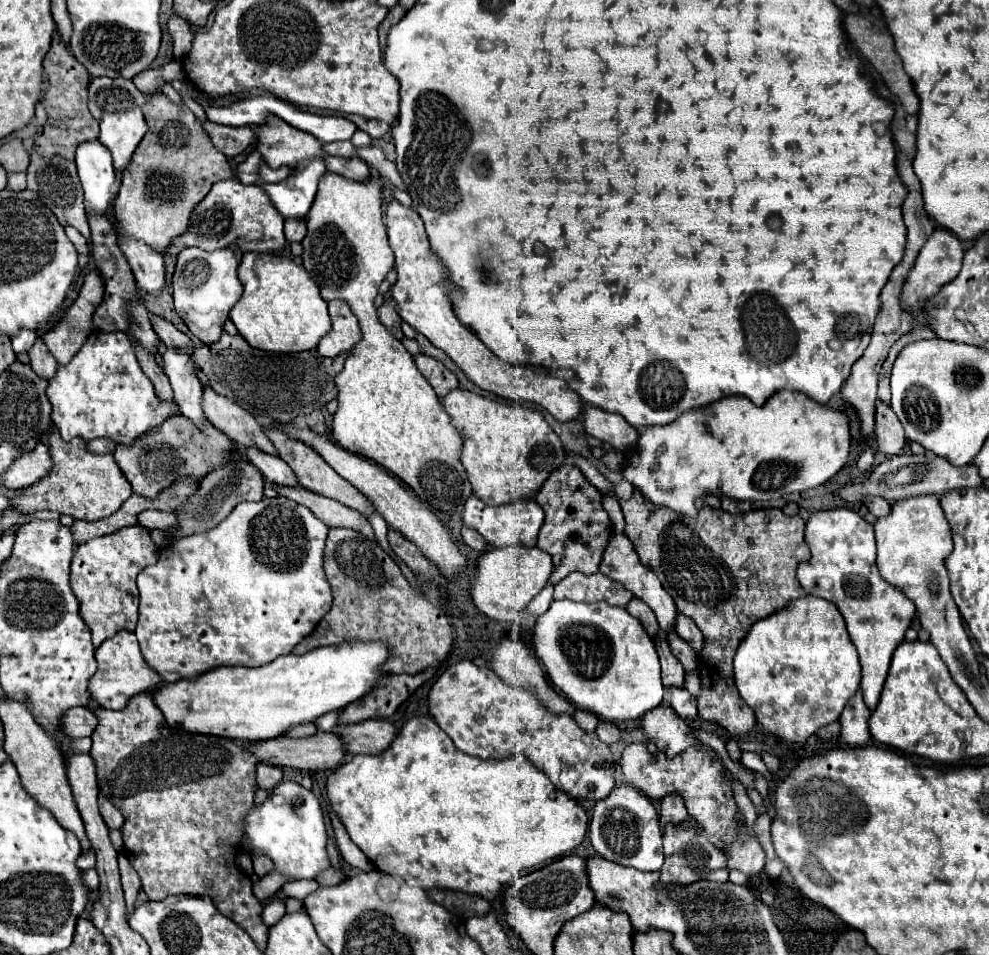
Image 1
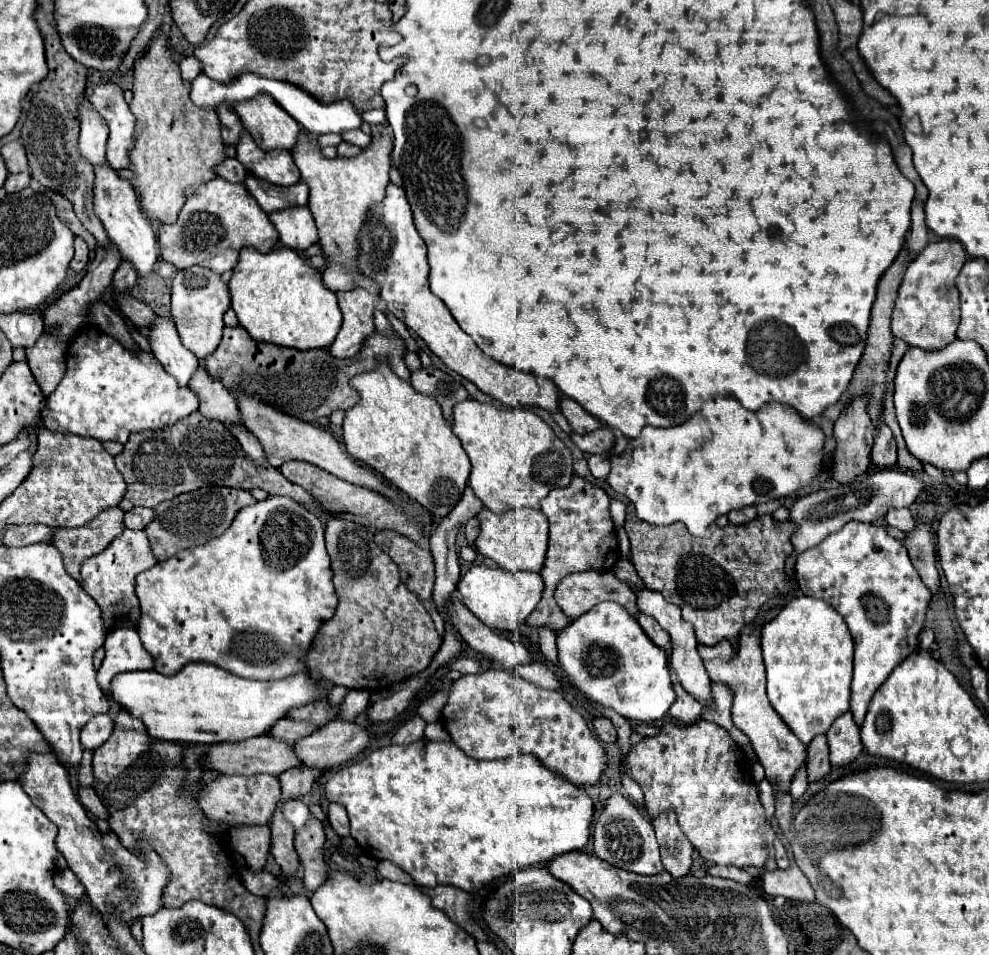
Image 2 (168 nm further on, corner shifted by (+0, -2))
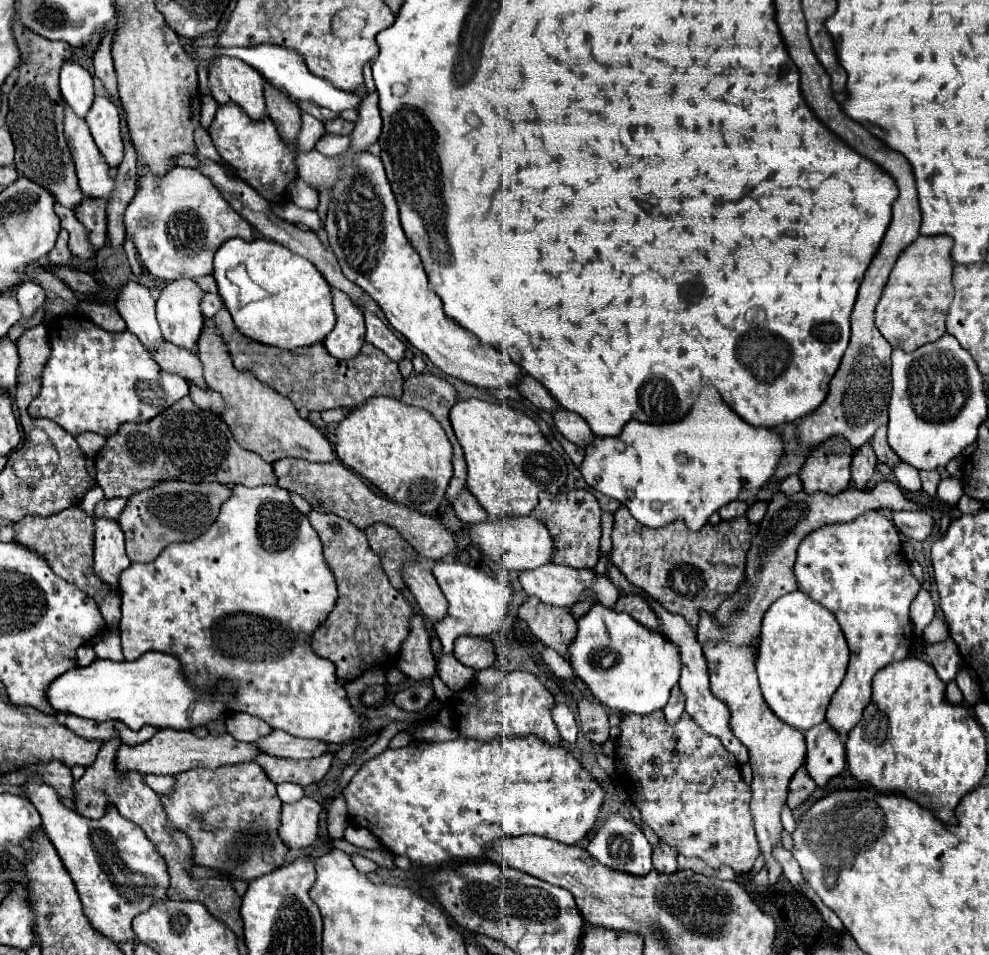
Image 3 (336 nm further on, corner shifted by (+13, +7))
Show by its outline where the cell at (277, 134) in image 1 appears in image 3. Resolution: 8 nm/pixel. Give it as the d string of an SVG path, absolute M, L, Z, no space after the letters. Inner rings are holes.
M220 58L208 70L208 84L212 98L222 104L240 106L252 120L268 118L266 100L264 100L264 78L244 66L236 58Z

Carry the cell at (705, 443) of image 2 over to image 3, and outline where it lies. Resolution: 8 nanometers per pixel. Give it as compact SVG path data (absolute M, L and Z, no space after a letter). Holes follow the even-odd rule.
M704 386L690 412L672 424L644 424L630 420L618 436L594 438L586 446L580 472L588 486L620 500L630 514L644 526L660 528L676 520L684 520L688 530L700 530L712 512L736 500L742 490L762 488L778 468L784 456L784 438L772 428L752 426L744 422L730 406L724 404L716 388Z

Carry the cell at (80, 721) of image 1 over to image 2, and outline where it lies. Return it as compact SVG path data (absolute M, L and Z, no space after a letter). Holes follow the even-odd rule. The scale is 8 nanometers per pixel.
M95 715L83 729L81 729L81 745L85 749L97 749L101 743L109 739L113 733L113 715Z

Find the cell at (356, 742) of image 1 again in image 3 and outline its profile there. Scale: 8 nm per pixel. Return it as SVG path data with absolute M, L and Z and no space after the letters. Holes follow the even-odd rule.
M272 730L268 736L262 736L258 742L260 750L278 758L318 758L328 752L328 744L316 738L298 738L284 730Z

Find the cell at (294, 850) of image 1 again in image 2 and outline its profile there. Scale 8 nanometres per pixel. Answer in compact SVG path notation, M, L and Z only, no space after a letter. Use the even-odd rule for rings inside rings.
M291 799L291 801L287 801L287 803L283 805L283 813L285 813L287 821L293 823L295 831L299 831L299 829L307 823L307 819L309 819L309 807L307 807L301 799Z

